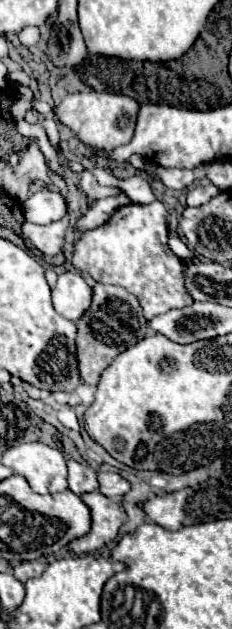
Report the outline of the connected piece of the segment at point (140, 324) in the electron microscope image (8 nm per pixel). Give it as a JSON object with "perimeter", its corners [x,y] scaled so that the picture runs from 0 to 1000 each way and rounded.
{"perimeter":[[[414,453],[388,491],[336,507],[328,529],[328,571],[336,590],[362,612],[414,612],[431,593],[483,577],[483,571],[595,545],[629,533],[638,510],[612,501],[612,488],[578,469],[560,469],[534,456],[500,453]]]}

